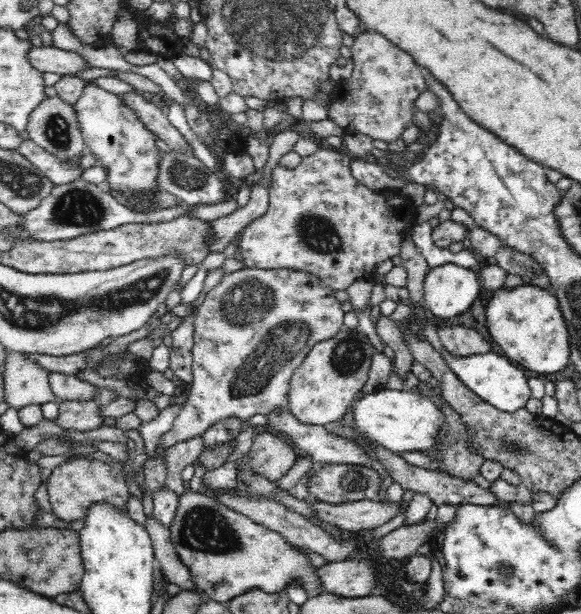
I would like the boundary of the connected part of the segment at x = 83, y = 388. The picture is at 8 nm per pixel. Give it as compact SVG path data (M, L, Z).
M50 372L48 377L51 389L57 399L85 401L92 398L98 387L79 380L75 375L65 375L64 373Z

